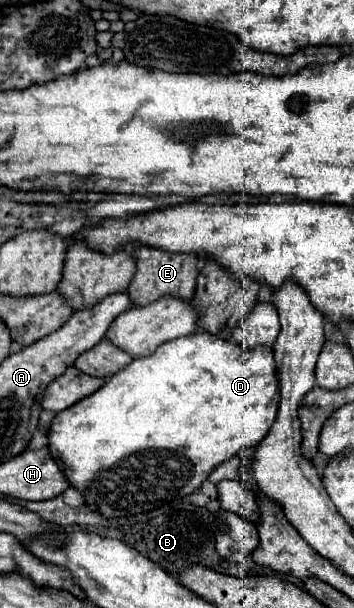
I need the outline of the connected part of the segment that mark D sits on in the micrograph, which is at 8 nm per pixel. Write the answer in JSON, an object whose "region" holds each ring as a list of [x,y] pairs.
{"region":[[[198,331],[194,335],[186,335],[180,339],[172,339],[156,349],[156,353],[148,357],[136,357],[130,365],[120,369],[116,375],[106,379],[106,383],[84,401],[76,403],[72,409],[66,409],[64,413],[58,413],[50,427],[50,445],[52,445],[52,457],[62,463],[62,472],[68,481],[78,487],[86,495],[86,503],[90,509],[98,509],[106,517],[120,517],[120,515],[134,515],[142,511],[150,511],[152,505],[168,501],[170,497],[182,497],[200,487],[200,483],[210,475],[210,471],[220,465],[222,461],[228,461],[232,455],[236,455],[242,449],[256,447],[266,433],[270,431],[280,403],[280,391],[278,391],[278,369],[274,361],[274,349],[272,345],[256,345],[252,349],[244,349],[238,343],[232,343],[230,339],[220,339],[208,331]]]}

